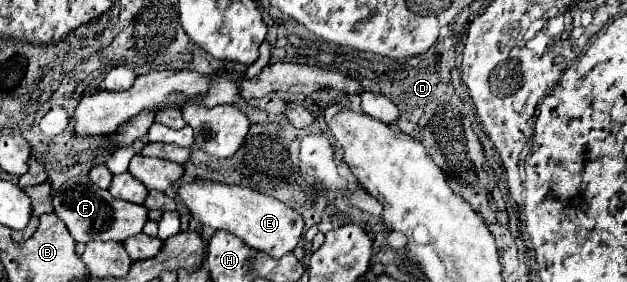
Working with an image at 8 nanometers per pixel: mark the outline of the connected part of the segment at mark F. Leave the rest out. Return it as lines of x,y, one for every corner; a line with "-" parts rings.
87,174
73,176
63,186
59,186
53,192
53,206
55,206
55,214
67,224
75,242
89,242
89,240
123,242
125,238
131,238
143,230
149,214
149,208
113,198
107,190
97,188

